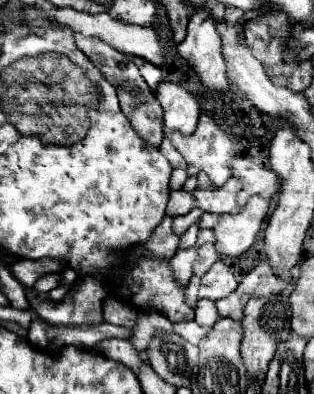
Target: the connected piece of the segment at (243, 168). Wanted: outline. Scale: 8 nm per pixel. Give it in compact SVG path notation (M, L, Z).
M240 155L230 161L230 169L232 169L232 175L242 181L242 189L238 193L240 205L244 205L246 199L250 199L252 195L262 195L266 199L272 199L278 193L280 179L266 165L254 163L252 159Z

